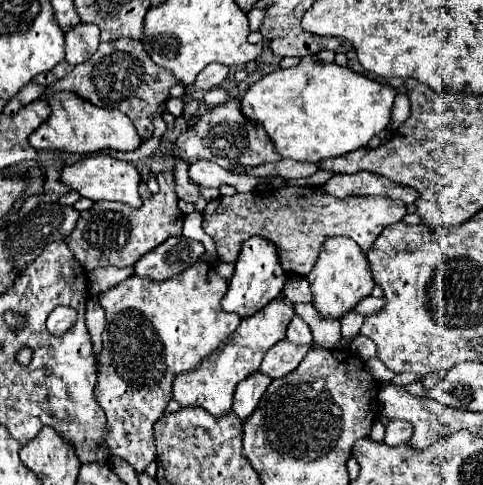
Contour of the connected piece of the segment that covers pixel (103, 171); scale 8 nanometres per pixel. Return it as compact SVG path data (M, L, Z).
M100 155L100 157L88 157L82 159L76 165L64 165L62 169L62 177L60 181L64 185L68 185L70 189L78 191L80 197L92 199L92 201L120 201L120 203L128 203L132 207L140 207L140 195L138 195L138 185L140 185L140 173L134 165L126 163L126 161L118 161L112 159L108 155Z

